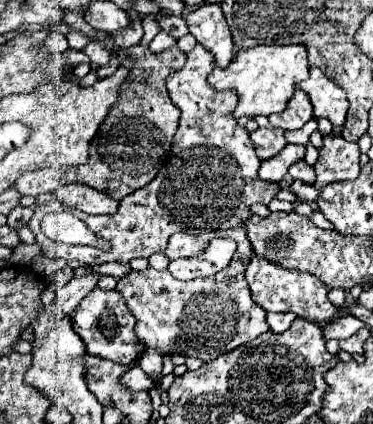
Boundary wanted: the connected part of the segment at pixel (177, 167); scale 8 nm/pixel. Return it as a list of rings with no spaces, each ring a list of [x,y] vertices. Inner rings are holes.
[[[197,43],[195,49],[187,53],[185,67],[167,77],[171,101],[181,109],[181,121],[171,143],[171,157],[165,163],[165,171],[159,171],[157,177],[143,189],[121,199],[119,209],[113,215],[93,217],[81,211],[73,211],[73,215],[79,217],[91,231],[109,241],[107,251],[81,245],[53,245],[53,241],[43,235],[39,223],[49,211],[63,209],[63,205],[55,199],[49,205],[35,207],[35,215],[27,225],[37,235],[37,243],[43,247],[49,259],[63,257],[89,265],[101,265],[107,261],[129,263],[133,257],[149,257],[153,253],[163,253],[169,237],[175,231],[205,233],[215,229],[239,227],[251,217],[251,205],[267,205],[275,197],[279,185],[259,181],[257,169],[261,161],[255,155],[255,147],[249,139],[249,133],[247,129],[239,127],[237,121],[231,117],[231,111],[237,105],[237,93],[231,90],[215,91],[207,83],[207,75],[215,67],[213,59],[215,57],[211,55],[211,51]]]

